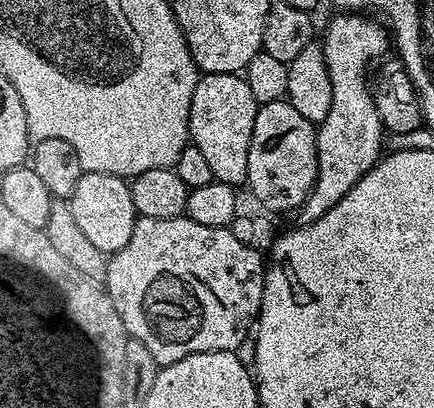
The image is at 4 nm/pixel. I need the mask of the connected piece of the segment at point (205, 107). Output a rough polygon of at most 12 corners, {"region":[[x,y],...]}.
{"region":[[202,74],[190,142],[214,181],[245,183],[258,107],[245,77]]}

